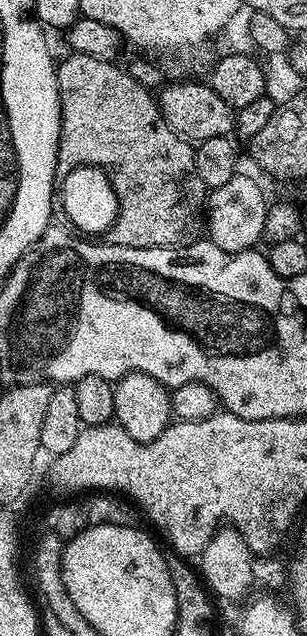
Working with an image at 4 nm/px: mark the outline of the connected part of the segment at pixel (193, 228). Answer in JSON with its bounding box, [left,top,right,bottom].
[56,53,209,249]

